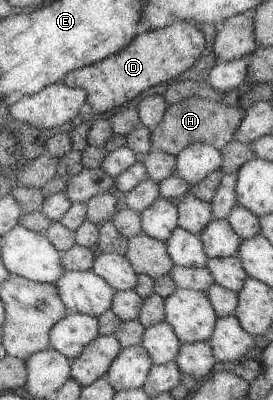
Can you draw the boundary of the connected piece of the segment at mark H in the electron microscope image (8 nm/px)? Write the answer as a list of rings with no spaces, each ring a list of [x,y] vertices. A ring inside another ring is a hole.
[[[189,97],[167,104],[161,120],[151,128],[150,147],[175,156],[187,145],[202,142],[216,149],[220,149],[231,140],[232,132],[236,129],[240,118],[244,115],[243,109],[224,105],[221,101],[215,102],[206,98]]]

